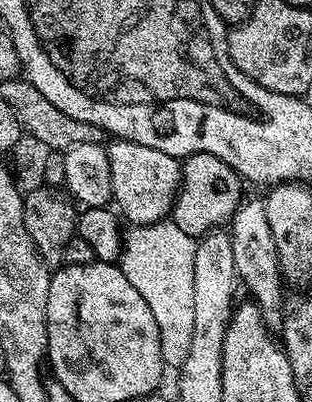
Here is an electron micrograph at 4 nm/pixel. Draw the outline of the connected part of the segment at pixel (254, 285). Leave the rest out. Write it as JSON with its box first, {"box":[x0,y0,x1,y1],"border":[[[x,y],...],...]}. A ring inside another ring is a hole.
{"box":[231,196,287,330],"border":[[[260,196],[242,200],[231,222],[231,236],[235,251],[235,267],[240,284],[249,288],[252,302],[261,308],[261,314],[270,330],[280,330],[287,308],[286,282],[281,276],[279,251],[275,251],[275,235],[271,235],[271,223],[267,223],[267,211]]]}

